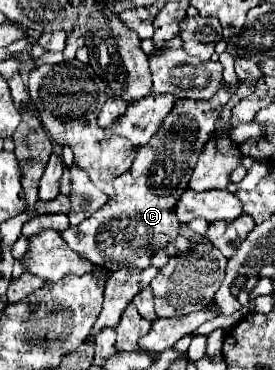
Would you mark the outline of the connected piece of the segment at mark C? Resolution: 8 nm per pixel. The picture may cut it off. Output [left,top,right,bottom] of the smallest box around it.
[62,82,238,270]

